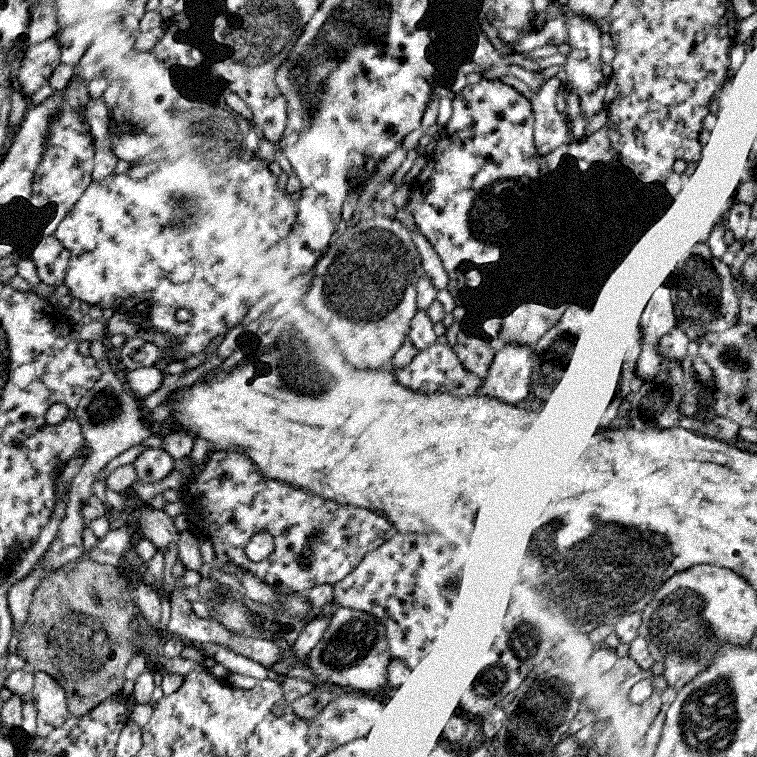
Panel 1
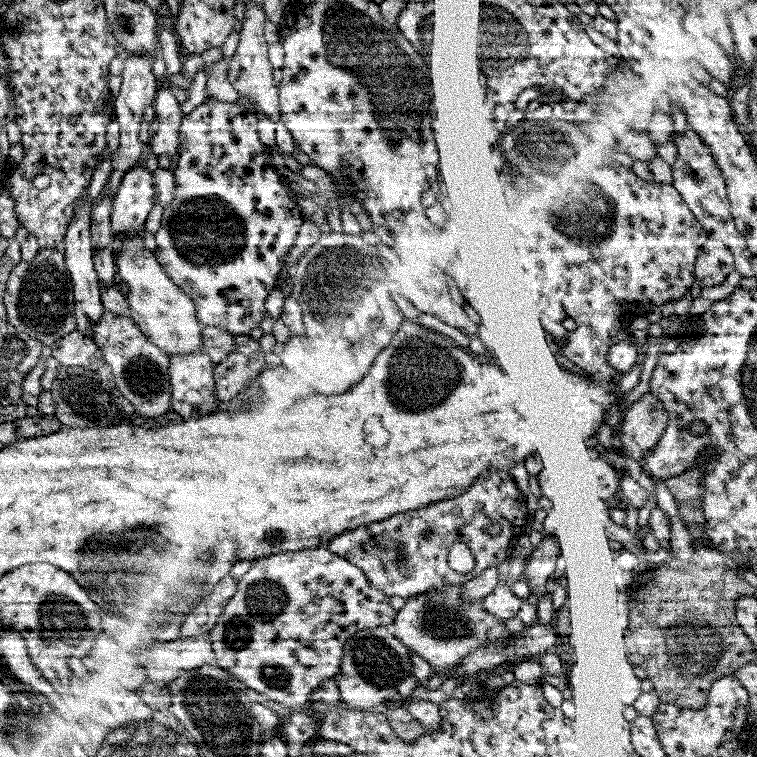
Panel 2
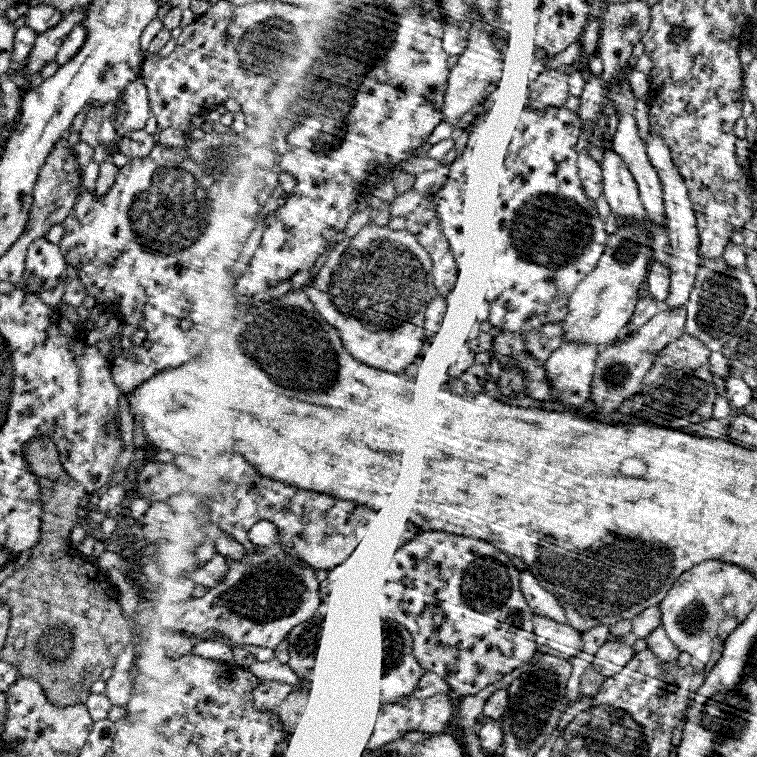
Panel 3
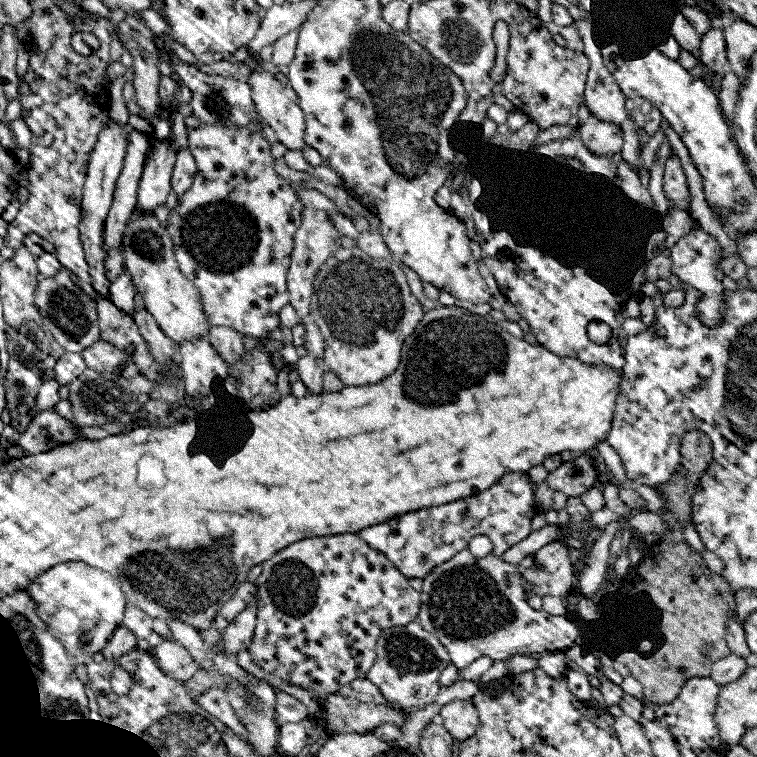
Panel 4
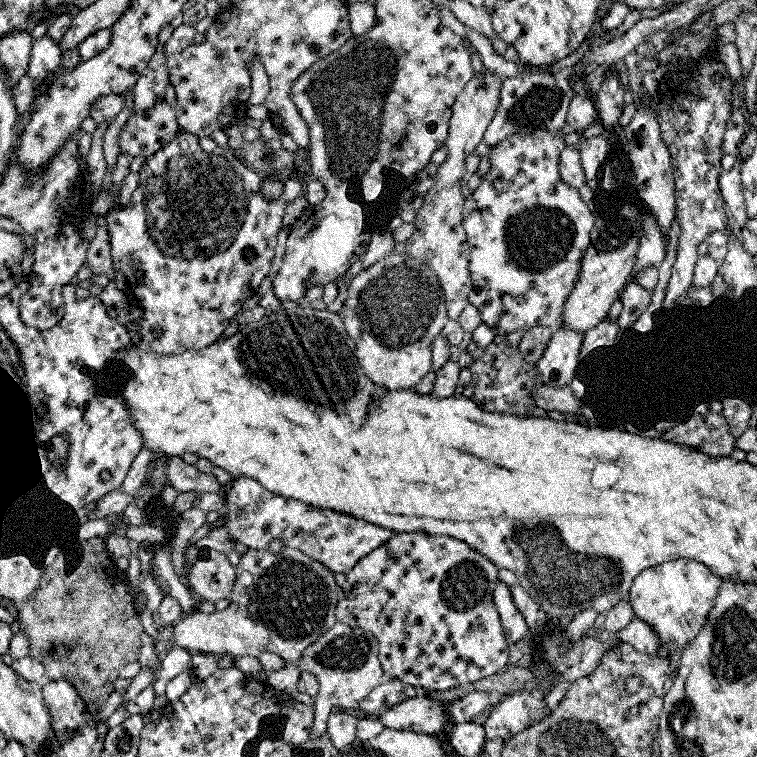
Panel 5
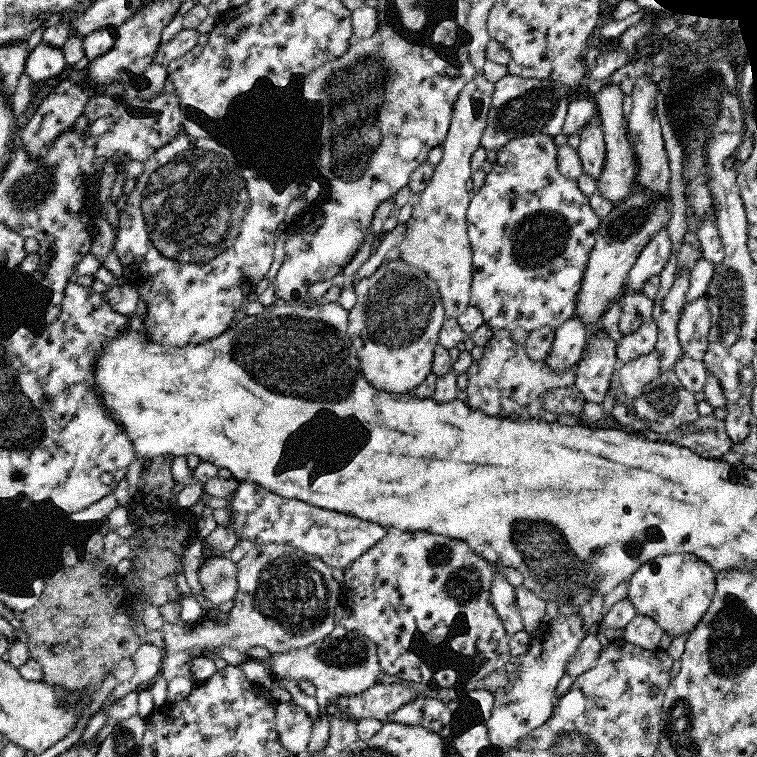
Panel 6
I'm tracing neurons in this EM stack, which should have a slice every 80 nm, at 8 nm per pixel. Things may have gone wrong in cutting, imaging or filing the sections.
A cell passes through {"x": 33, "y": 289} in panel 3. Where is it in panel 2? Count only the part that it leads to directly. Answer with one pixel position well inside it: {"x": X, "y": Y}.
{"x": 715, "y": 261}

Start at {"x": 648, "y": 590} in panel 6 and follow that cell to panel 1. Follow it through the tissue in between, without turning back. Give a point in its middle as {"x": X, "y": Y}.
{"x": 697, "y": 611}

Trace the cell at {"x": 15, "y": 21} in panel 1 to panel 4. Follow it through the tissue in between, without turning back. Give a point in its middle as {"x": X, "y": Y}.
{"x": 742, "y": 40}

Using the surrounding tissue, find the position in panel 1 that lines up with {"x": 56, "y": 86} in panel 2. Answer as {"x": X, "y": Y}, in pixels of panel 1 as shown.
{"x": 671, "y": 73}

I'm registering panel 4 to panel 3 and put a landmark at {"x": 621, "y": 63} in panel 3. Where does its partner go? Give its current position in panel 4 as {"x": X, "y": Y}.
{"x": 142, "y": 71}

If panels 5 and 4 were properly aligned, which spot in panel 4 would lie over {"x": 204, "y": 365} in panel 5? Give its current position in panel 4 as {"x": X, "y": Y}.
{"x": 552, "y": 365}

